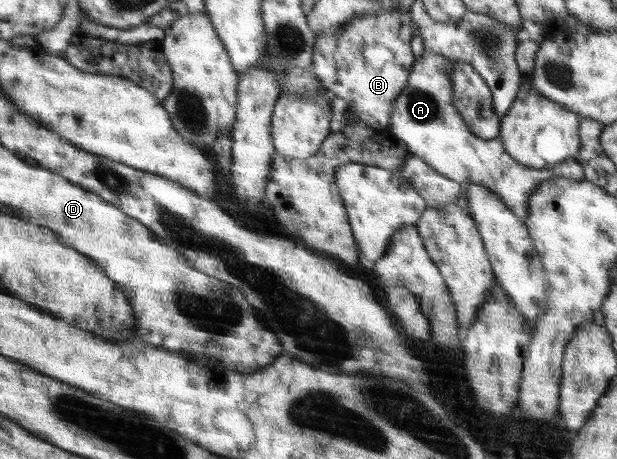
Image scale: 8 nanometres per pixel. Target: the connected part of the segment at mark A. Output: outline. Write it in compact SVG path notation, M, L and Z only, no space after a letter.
M423 51L423 55L412 67L407 86L393 103L389 128L397 140L405 142L413 155L421 157L425 163L463 187L473 183L497 192L499 198L523 223L529 214L529 196L537 185L555 177L584 180L584 167L576 158L545 168L532 168L521 162L517 163L517 159L505 151L504 144L499 139L484 140L473 135L451 100L454 85L452 72L455 65L455 60L440 53Z

